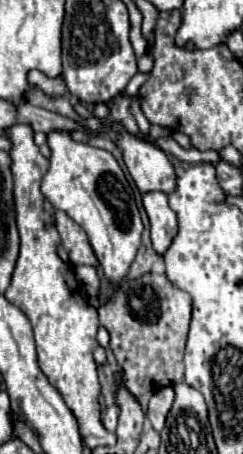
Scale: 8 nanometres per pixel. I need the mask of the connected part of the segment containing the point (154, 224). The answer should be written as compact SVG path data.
M148 192L142 198L146 214L150 218L150 236L152 236L152 248L158 256L162 256L168 246L174 240L174 234L178 234L178 218L174 210L168 206L168 198L162 192Z

